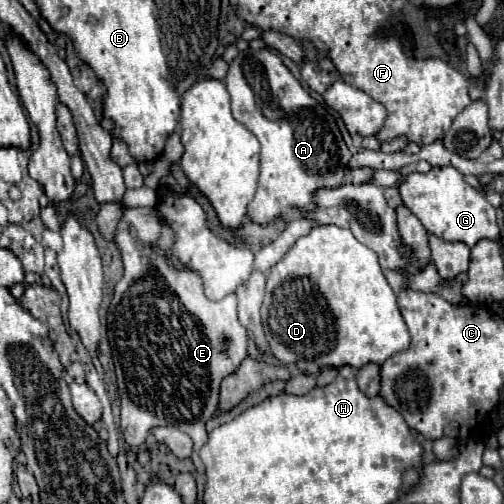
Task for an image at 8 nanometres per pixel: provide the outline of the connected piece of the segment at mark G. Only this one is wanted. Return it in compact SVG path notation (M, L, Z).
M450 166L430 168L430 172L408 172L402 174L398 184L402 202L414 212L414 216L422 222L422 226L440 236L448 238L450 242L464 242L474 246L482 238L498 240L498 224L496 224L496 210L486 202L484 194L470 184L464 182L464 176Z

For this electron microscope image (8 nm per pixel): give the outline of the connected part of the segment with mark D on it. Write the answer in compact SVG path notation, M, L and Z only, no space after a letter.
M316 226L310 234L302 236L274 268L270 268L262 322L272 354L286 364L314 360L320 366L340 368L350 364L360 368L368 362L384 364L390 356L408 350L410 346L410 334L400 314L398 298L380 268L378 254L358 242L348 228L338 226Z

